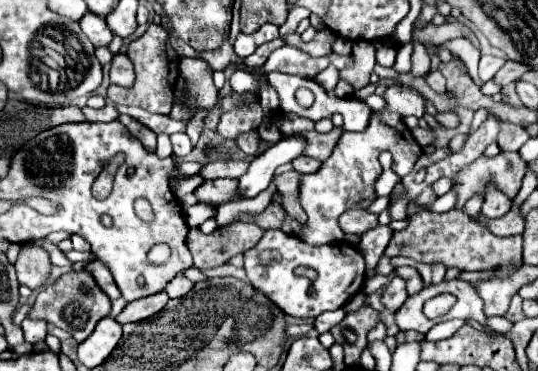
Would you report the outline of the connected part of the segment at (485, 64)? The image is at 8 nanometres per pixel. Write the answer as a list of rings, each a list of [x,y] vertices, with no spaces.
[[[482,55],[480,57],[480,79],[482,81],[490,81],[494,79],[494,75],[498,73],[498,69],[506,63],[506,59],[498,59],[492,55]]]

